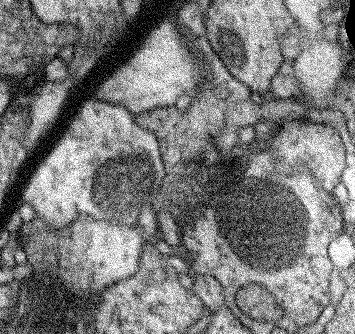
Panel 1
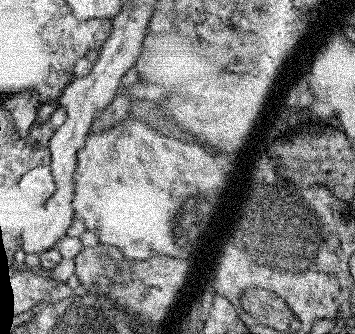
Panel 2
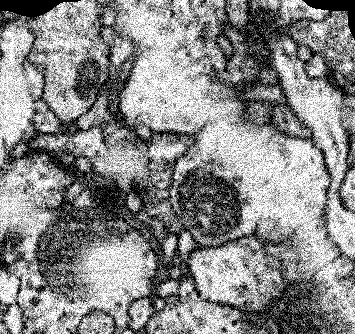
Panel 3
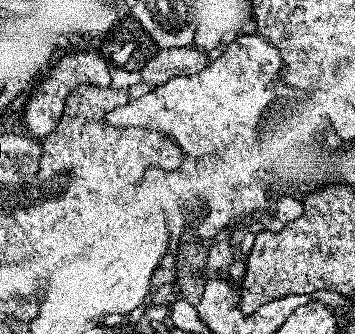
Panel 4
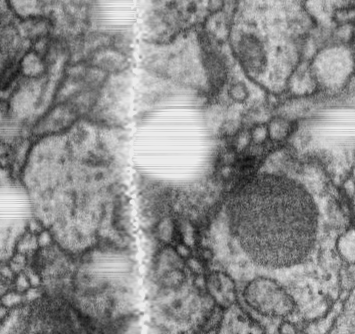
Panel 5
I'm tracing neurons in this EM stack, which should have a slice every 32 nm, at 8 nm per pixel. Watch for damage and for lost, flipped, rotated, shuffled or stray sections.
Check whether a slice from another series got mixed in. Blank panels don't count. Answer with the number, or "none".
4

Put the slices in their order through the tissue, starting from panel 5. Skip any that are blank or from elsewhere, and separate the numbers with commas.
5, 1, 3, 2

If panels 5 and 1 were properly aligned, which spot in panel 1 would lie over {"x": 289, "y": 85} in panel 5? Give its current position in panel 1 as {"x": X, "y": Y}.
{"x": 274, "y": 85}

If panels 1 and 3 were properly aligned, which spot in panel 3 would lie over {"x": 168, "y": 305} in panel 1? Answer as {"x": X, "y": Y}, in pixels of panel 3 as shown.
{"x": 176, "y": 331}

